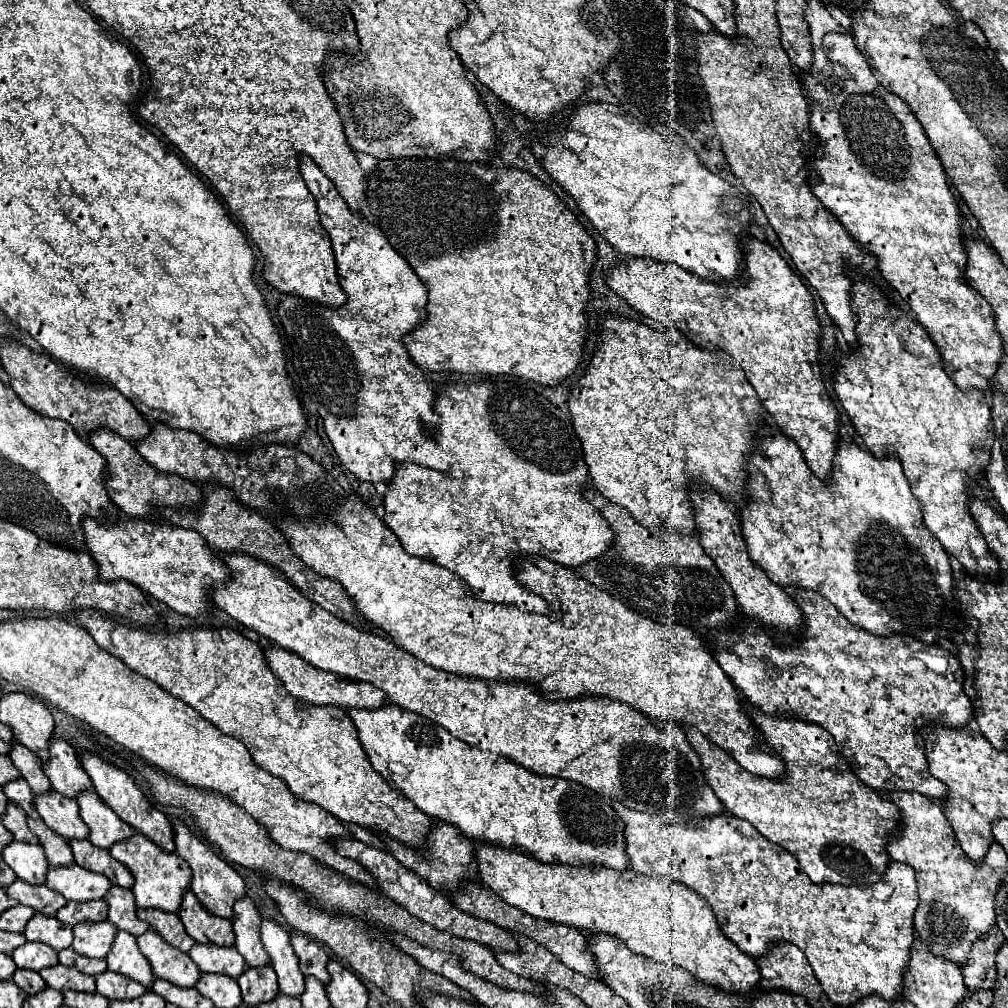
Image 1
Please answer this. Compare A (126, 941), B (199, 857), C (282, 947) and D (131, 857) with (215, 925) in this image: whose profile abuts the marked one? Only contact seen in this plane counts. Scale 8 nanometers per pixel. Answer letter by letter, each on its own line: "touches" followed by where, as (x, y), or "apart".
A: apart
B: touches (208, 909)
C: apart
D: touches (182, 899)

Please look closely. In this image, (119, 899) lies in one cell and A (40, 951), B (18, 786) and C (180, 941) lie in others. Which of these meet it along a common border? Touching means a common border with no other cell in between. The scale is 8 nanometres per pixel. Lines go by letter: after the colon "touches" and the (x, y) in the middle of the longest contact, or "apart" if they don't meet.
A: apart
B: apart
C: touches (142, 919)

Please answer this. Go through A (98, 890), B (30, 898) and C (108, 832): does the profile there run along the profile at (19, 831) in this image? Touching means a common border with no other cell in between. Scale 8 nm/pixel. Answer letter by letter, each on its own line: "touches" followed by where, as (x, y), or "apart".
A: apart
B: apart
C: apart

